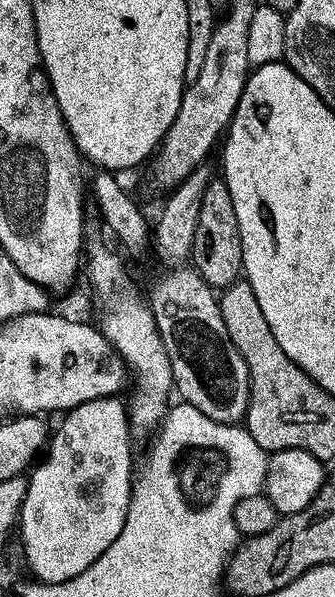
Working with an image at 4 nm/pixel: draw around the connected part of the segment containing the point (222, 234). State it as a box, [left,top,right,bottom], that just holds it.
[191,180,243,288]

